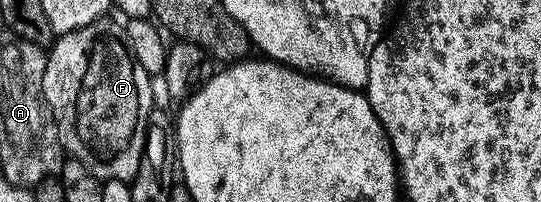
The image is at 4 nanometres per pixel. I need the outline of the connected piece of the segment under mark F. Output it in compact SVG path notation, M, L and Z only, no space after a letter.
M103 18L84 26L80 30L61 33L49 45L42 83L42 96L54 116L54 127L62 151L69 159L78 160L96 178L125 180L130 182L141 168L142 157L146 155L146 134L149 112L155 107L154 88L150 85L151 73L140 66L130 50L126 29L121 23Z

